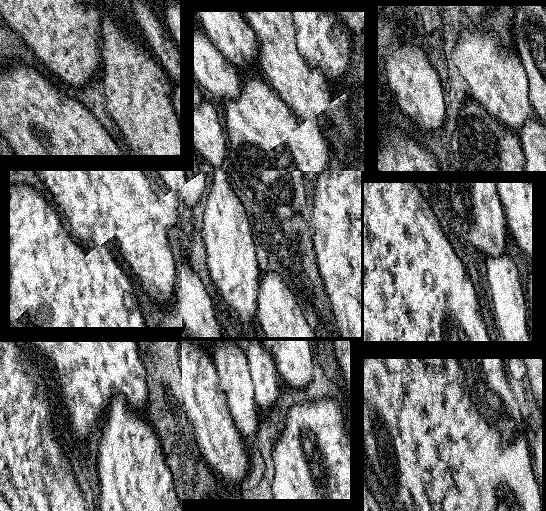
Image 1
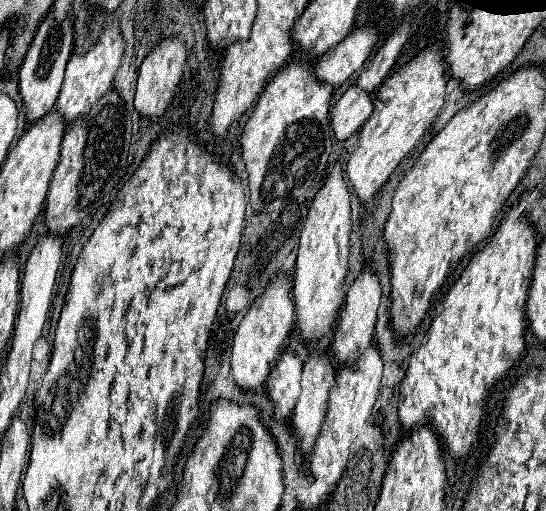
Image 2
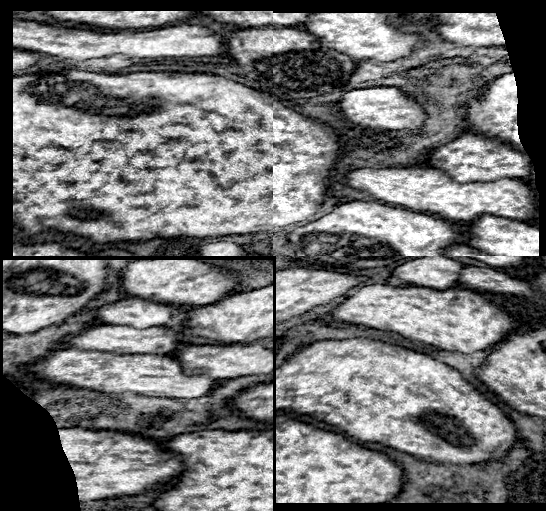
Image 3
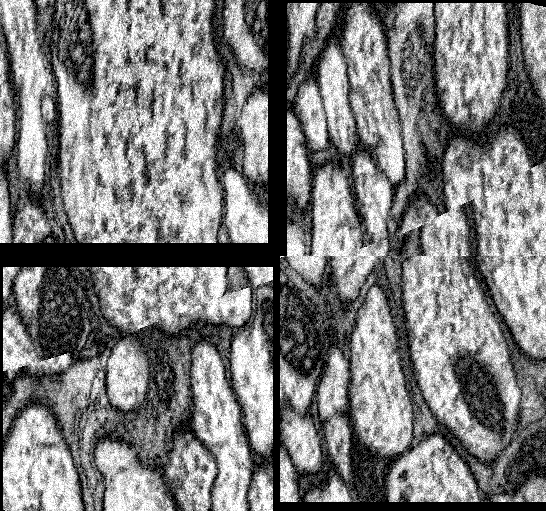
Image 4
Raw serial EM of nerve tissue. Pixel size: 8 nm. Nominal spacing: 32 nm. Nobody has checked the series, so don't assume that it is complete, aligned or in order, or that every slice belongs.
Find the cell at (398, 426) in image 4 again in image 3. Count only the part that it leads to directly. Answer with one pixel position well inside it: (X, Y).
(457, 318)

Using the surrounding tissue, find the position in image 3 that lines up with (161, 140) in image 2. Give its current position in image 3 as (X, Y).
(325, 125)

